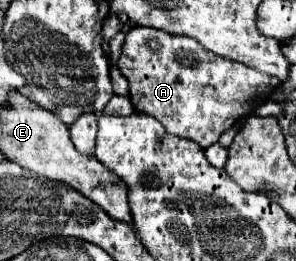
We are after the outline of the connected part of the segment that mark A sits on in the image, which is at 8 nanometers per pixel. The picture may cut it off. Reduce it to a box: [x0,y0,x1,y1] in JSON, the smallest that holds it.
[119,25,279,149]

